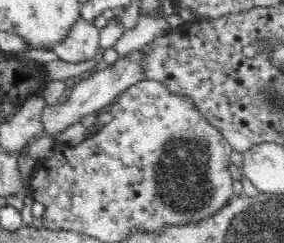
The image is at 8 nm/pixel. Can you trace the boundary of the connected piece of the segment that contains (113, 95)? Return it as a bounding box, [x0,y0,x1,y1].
[41,45,149,138]

